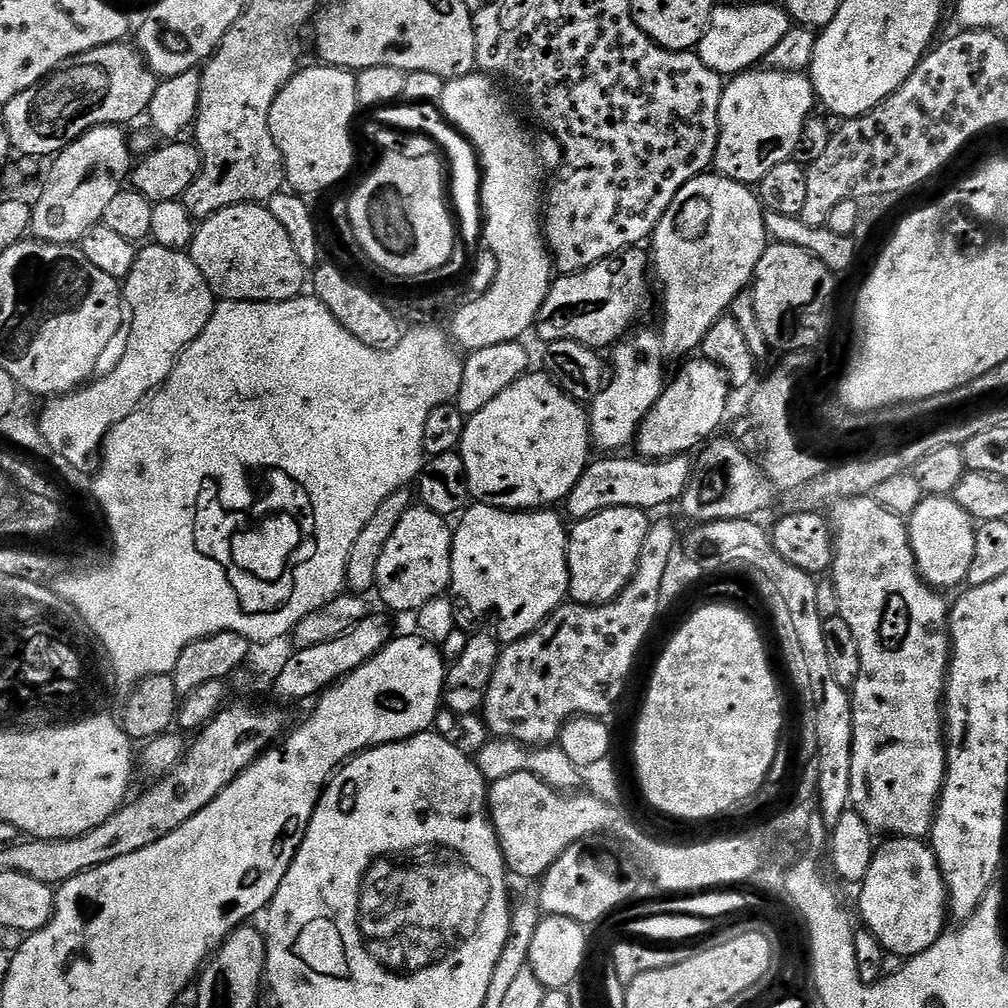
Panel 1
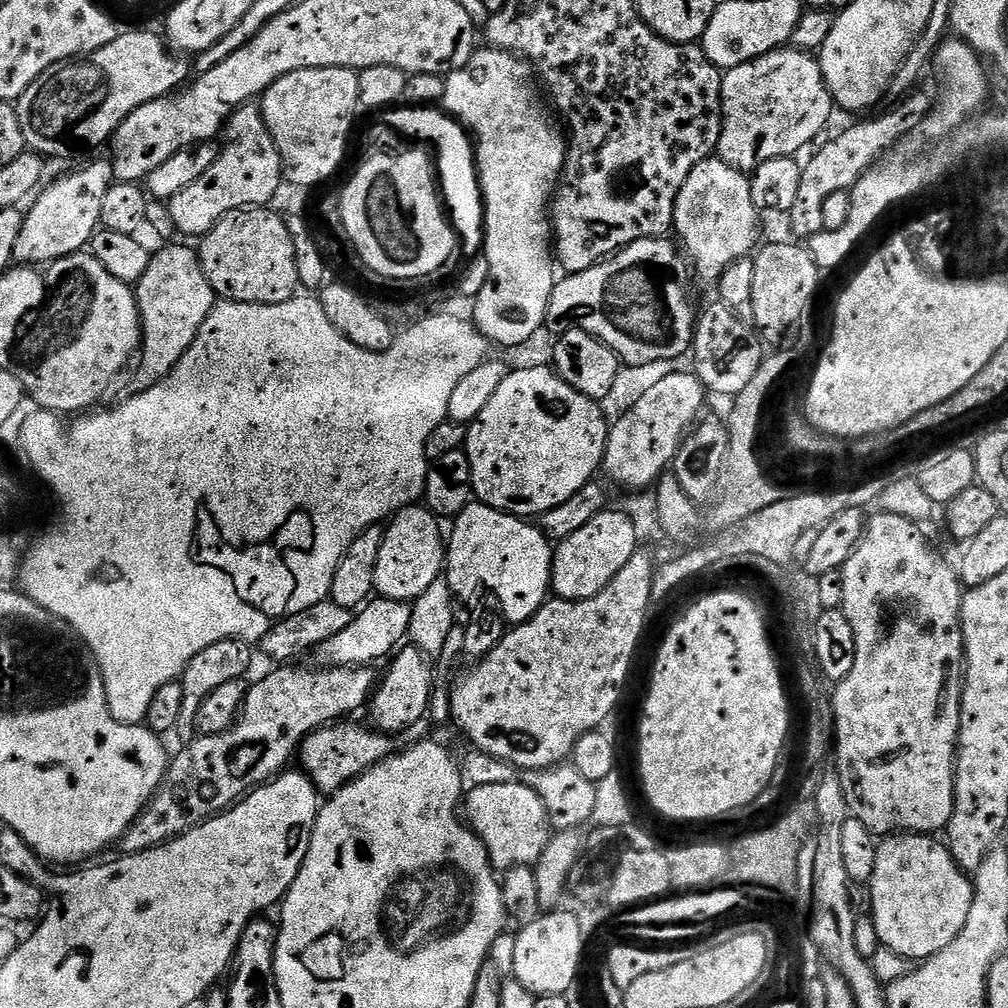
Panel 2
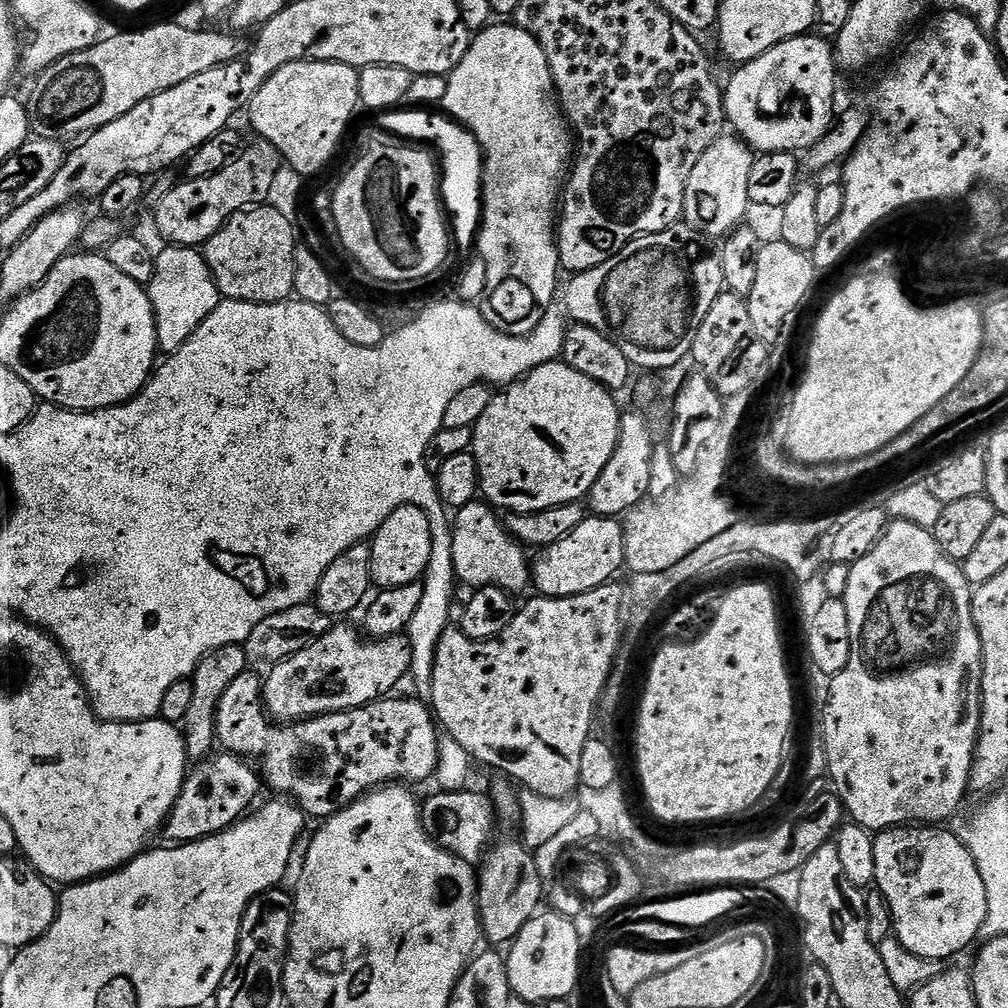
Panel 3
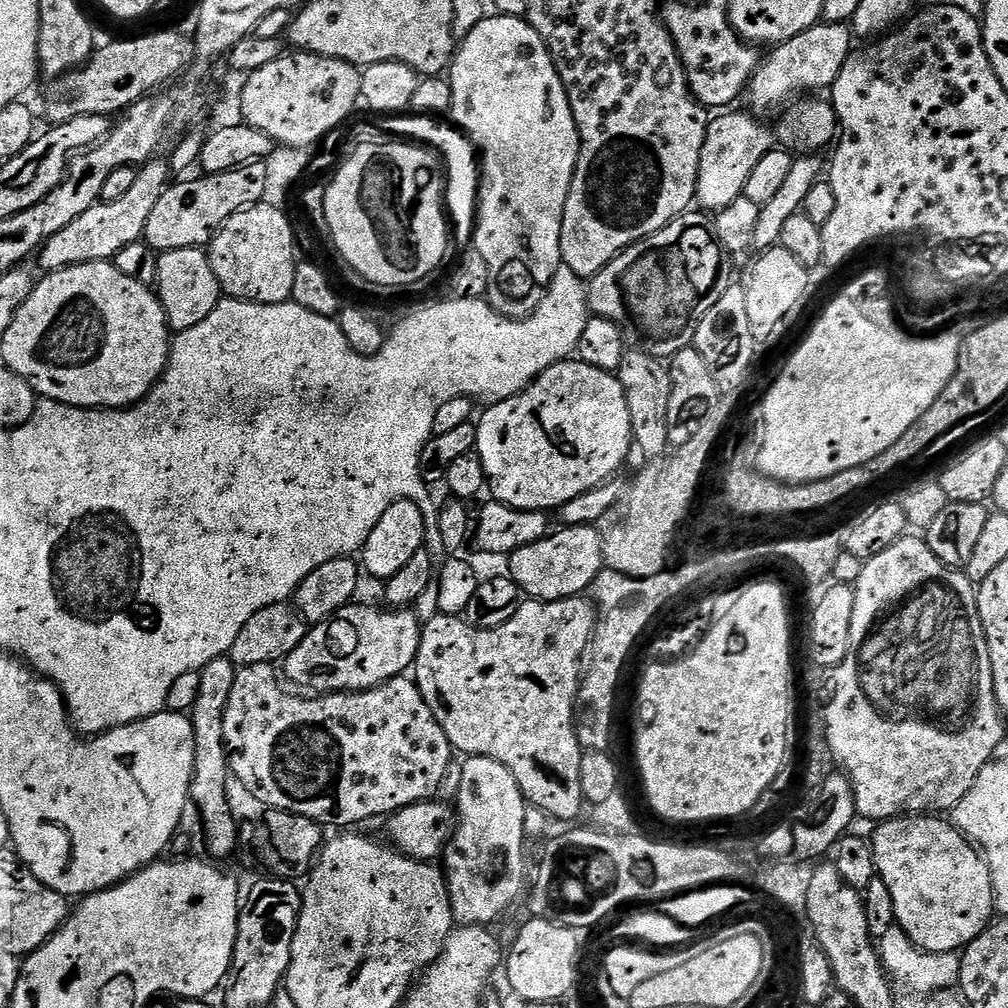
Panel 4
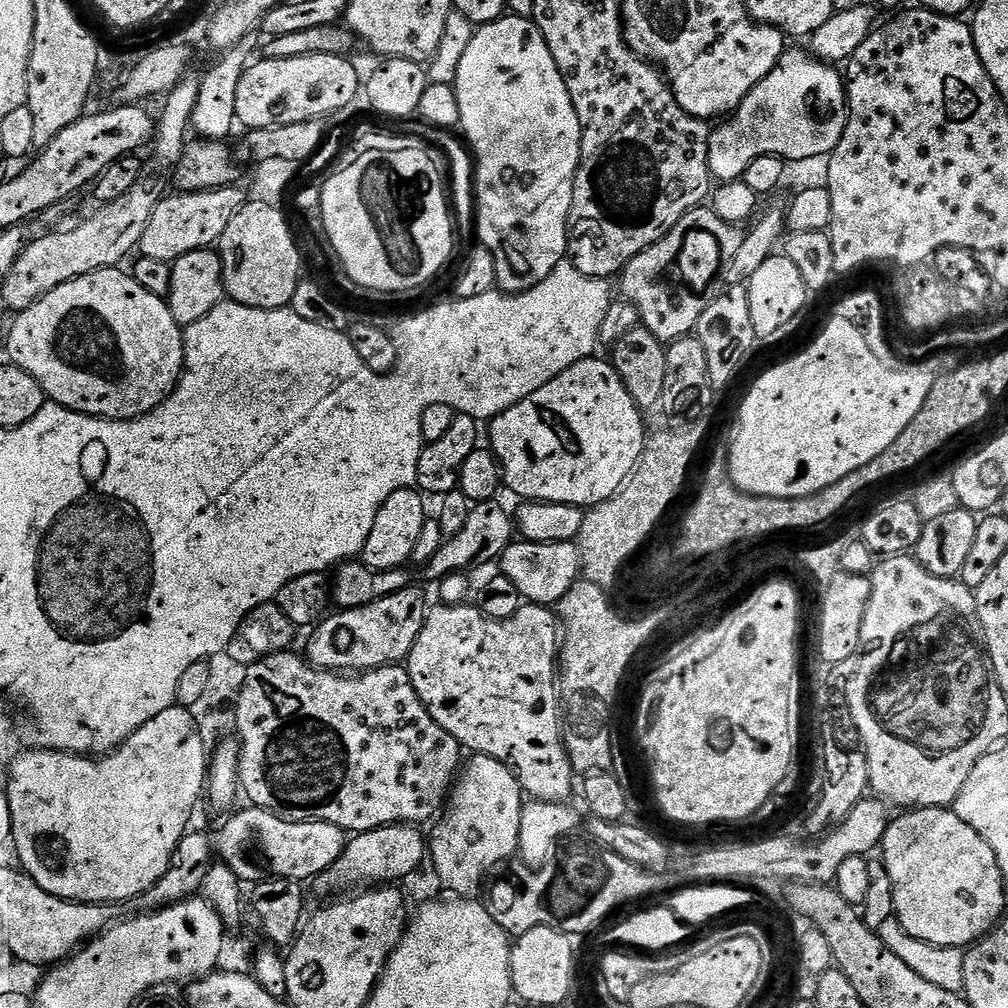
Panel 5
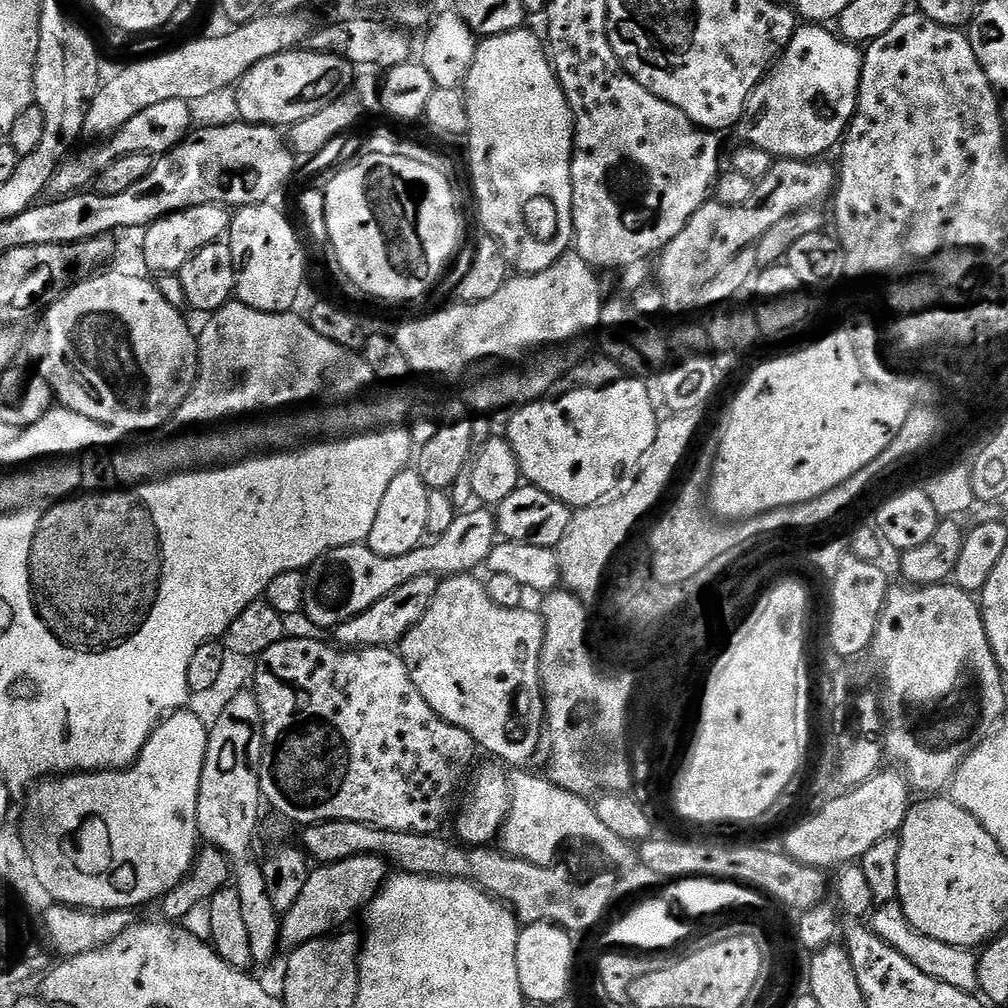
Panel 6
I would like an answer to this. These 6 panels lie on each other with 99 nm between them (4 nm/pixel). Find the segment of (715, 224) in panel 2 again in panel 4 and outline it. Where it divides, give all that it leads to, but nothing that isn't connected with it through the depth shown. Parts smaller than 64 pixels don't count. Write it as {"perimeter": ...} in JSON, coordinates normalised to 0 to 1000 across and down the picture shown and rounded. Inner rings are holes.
{"perimeter":[[[719,110],[717,113],[711,114],[714,115],[711,119],[709,116],[702,120],[700,141],[696,145],[689,197],[689,201],[695,207],[720,206],[724,204],[724,200],[728,200],[728,196],[736,194],[740,177],[744,177],[748,165],[752,165],[752,160],[768,146],[766,131],[758,124],[761,122],[755,121],[749,114],[743,113],[741,110],[738,110],[739,112],[730,110]]]}

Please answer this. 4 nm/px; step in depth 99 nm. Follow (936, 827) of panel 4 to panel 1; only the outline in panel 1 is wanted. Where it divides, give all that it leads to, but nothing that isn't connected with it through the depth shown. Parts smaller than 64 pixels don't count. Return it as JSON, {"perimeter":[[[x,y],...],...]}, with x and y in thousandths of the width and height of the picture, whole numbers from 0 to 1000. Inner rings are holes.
{"perimeter":[[[891,829],[878,834],[874,841],[872,838],[866,844],[863,863],[856,871],[857,886],[853,889],[853,909],[857,912],[856,920],[869,928],[878,945],[904,950],[927,938],[927,935],[931,935],[931,931],[937,928],[937,912],[939,914],[942,909],[940,880],[937,877],[937,868],[933,865],[928,847],[916,832]]]}

